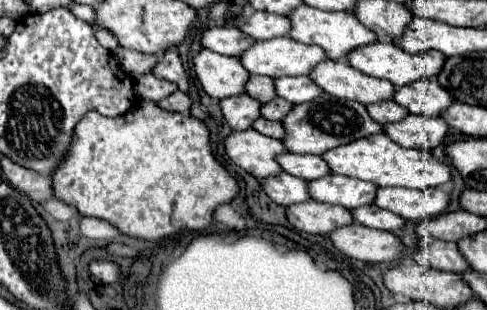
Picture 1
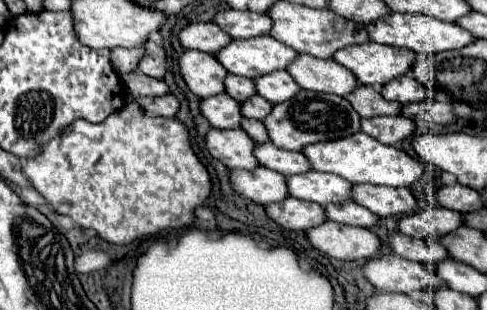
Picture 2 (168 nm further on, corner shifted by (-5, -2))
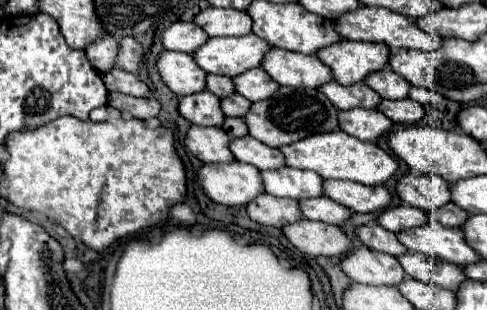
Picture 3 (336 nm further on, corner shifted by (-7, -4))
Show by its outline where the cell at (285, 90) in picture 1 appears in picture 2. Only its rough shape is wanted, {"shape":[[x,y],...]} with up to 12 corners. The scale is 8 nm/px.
{"shape":[[286,70],[256,76],[256,94],[272,104],[300,90]]}

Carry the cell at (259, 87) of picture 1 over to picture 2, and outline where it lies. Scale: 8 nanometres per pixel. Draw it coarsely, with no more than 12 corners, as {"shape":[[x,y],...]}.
{"shape":[[228,74],[226,94],[234,100],[248,100],[254,92],[250,78]]}

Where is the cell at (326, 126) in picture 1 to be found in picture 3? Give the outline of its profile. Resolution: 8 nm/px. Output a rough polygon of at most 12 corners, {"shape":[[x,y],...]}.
{"shape":[[282,86],[254,102],[250,136],[272,148],[340,130],[320,90]]}

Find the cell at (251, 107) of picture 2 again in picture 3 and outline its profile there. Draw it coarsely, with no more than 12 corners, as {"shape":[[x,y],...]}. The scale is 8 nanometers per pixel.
{"shape":[[242,94],[222,98],[226,116],[244,116],[250,110]]}

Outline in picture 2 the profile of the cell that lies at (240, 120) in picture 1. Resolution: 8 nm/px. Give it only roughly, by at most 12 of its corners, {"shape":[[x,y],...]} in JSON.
{"shape":[[226,92],[202,98],[200,112],[214,128],[238,128],[238,102]]}

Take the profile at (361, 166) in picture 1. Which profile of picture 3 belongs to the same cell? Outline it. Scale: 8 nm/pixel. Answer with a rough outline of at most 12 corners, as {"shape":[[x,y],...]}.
{"shape":[[346,132],[280,148],[292,168],[386,184],[398,160]]}

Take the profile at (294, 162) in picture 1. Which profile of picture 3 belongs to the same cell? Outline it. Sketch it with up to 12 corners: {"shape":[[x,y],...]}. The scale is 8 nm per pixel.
{"shape":[[252,136],[234,138],[238,162],[260,170],[286,166],[284,154]]}

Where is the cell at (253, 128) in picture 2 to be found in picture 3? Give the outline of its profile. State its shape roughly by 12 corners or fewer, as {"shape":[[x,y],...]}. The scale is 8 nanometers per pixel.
{"shape":[[226,118],[222,126],[230,136],[248,136],[244,118]]}

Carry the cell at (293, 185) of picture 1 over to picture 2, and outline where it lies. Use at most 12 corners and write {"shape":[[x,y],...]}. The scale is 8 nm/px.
{"shape":[[262,166],[230,168],[236,194],[256,204],[288,196],[284,176]]}

